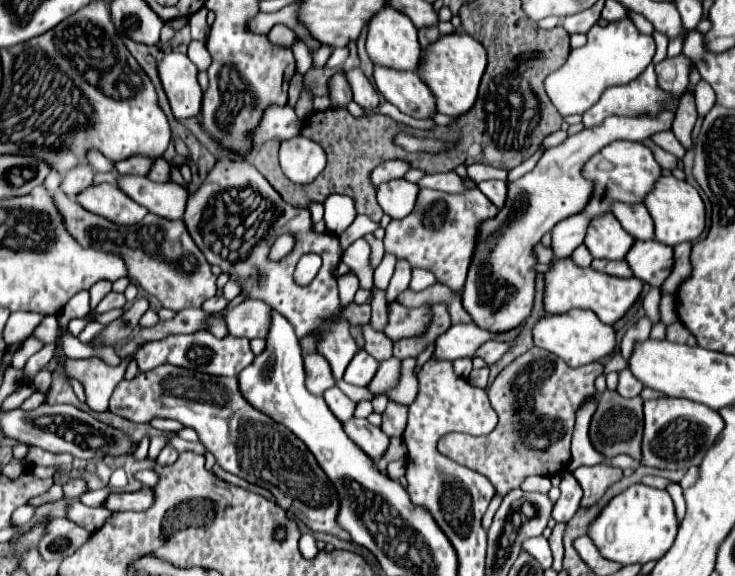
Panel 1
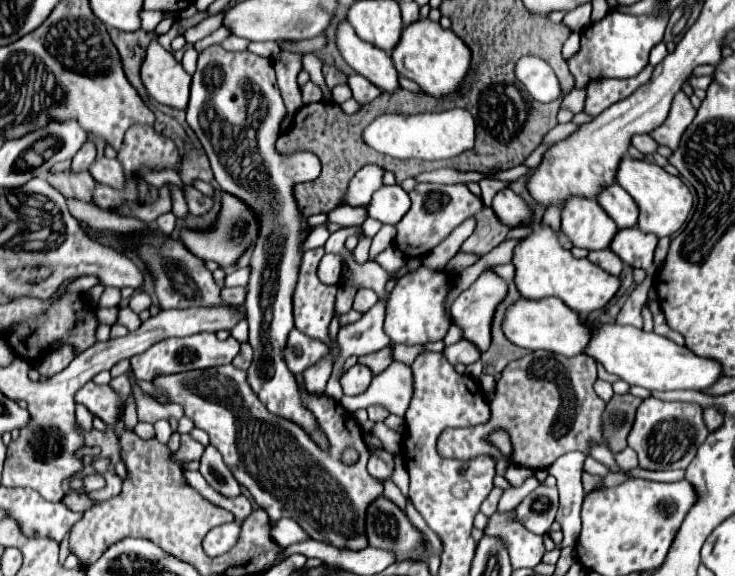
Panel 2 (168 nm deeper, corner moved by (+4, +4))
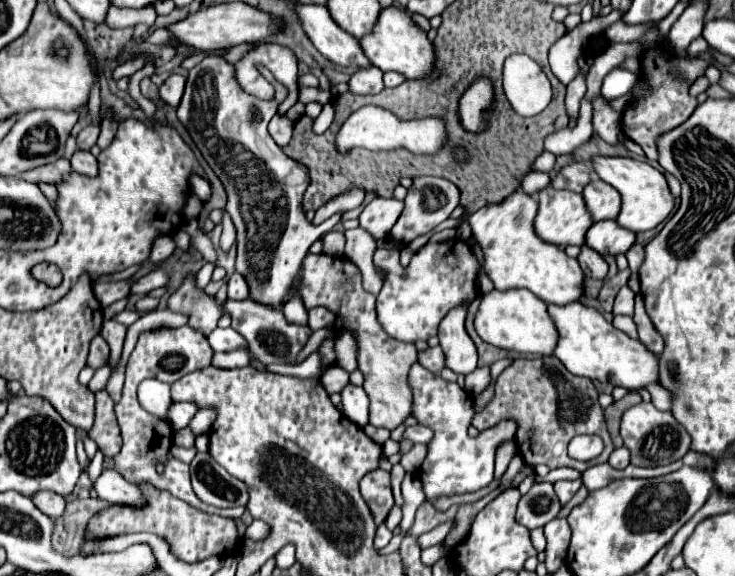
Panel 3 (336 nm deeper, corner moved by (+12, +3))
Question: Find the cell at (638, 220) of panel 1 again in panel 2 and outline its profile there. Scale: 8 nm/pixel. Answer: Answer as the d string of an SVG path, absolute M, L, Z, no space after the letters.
M616 182L610 184L608 188L600 190L596 200L602 206L602 210L616 222L618 228L636 226L636 214L638 214L636 202Z

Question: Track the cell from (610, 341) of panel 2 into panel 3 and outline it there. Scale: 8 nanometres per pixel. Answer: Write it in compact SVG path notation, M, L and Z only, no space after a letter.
M576 301L564 307L548 305L548 313L554 319L560 333L554 355L566 365L570 373L598 379L602 383L610 381L612 385L620 385L630 391L660 381L658 355L652 353L646 345L640 345L638 339L632 339L624 331L616 329L596 309Z

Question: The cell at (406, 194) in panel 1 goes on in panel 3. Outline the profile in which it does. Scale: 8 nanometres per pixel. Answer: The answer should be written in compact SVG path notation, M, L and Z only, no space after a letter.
M376 197L360 213L360 217L358 217L360 227L368 229L376 239L382 239L390 233L390 229L394 227L396 219L402 213L402 209L404 209L404 203L394 197L390 197L390 199Z

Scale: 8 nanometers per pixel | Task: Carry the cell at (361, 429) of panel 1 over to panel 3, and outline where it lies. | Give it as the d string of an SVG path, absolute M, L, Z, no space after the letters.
M374 469L372 473L366 473L360 481L360 493L364 501L368 501L376 525L384 523L388 511L394 505L392 489L390 489L390 473L382 469Z

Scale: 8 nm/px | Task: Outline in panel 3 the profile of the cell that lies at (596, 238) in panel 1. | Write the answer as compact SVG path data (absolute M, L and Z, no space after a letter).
M546 187L538 193L538 215L534 221L536 233L540 239L552 245L584 245L584 235L592 227L592 217L588 217L588 209L584 205L584 199L580 193L574 191L556 191L552 187Z

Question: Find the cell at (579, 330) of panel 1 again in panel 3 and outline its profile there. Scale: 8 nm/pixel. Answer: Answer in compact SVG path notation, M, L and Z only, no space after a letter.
M512 289L512 291L490 291L484 295L480 309L476 313L476 331L478 335L500 349L518 351L518 353L534 353L534 355L552 355L556 347L558 333L554 321L548 317L548 305L540 301L528 289Z

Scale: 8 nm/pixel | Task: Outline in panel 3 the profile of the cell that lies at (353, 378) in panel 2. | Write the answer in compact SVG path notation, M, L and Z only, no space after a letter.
M348 383L342 389L342 407L344 407L344 415L356 423L358 427L364 427L368 423L368 395L364 393L362 387L356 387L352 383Z

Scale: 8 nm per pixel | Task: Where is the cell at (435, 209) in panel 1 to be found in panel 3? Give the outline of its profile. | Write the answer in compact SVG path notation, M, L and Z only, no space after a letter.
M416 177L414 185L408 189L408 195L404 199L404 211L396 225L390 231L390 237L396 239L400 245L408 245L420 235L432 233L442 221L450 217L450 213L460 203L460 191L454 183L442 179L442 177Z

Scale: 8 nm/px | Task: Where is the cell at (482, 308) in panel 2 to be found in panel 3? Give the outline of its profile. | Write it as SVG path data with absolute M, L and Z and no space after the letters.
M460 303L456 309L452 309L452 313L448 313L442 319L438 329L440 347L444 349L446 355L446 367L462 375L472 373L478 363L476 345L464 327L466 315L468 315L468 303Z

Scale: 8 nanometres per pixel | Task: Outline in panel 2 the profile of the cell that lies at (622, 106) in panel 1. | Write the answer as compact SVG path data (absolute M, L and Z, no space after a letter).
M646 66L638 76L628 80L616 80L616 78L600 78L588 84L588 96L586 96L586 114L598 116L604 112L610 104L616 104L624 98L628 98L634 90L638 90L642 84L646 84L652 76L652 66Z

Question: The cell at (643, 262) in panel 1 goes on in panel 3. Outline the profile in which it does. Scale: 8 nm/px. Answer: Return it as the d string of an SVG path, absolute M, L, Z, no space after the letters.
M598 221L586 233L586 245L600 255L624 255L636 243L636 233L622 229L616 221Z

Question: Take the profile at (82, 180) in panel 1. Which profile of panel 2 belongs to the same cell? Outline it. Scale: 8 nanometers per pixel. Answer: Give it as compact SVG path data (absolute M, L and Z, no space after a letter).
M88 140L84 144L84 148L78 150L78 154L72 160L72 170L88 170L88 166L92 164L92 160L96 158L96 144L92 140Z

